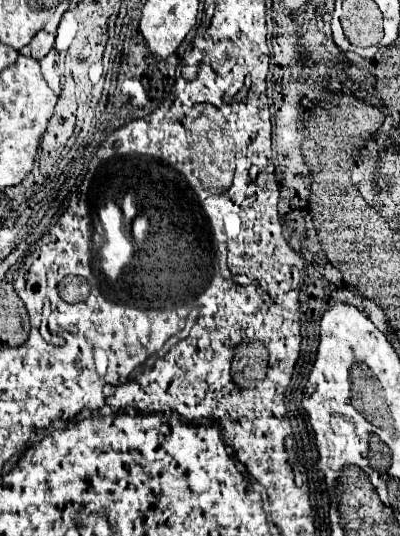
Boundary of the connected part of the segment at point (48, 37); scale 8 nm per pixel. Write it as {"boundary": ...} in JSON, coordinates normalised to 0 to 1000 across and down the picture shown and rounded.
{"boundary":[[[108,58],[108,62],[88,65],[88,76],[78,76],[78,80],[73,80],[63,91],[53,91],[48,99],[53,99],[53,103],[88,106],[88,110],[108,110],[108,106],[128,95],[133,80],[138,80],[138,69],[133,69],[128,62],[118,62],[118,58]]]}

